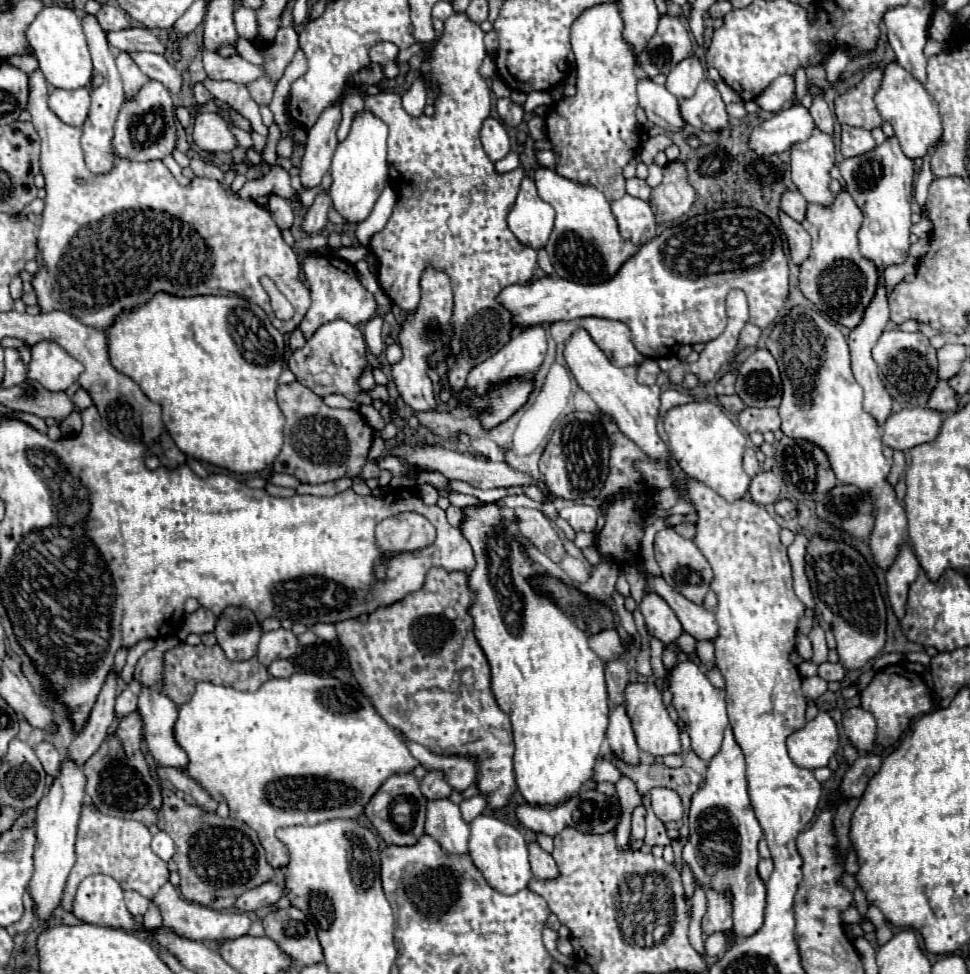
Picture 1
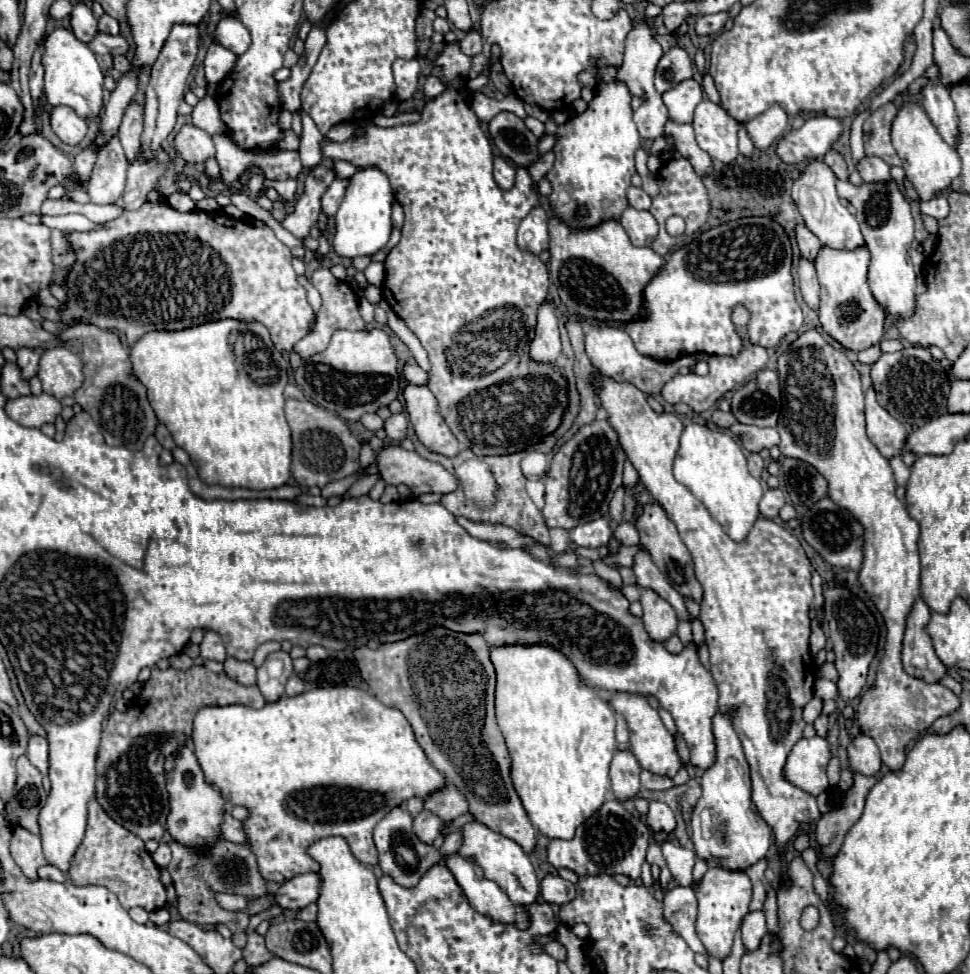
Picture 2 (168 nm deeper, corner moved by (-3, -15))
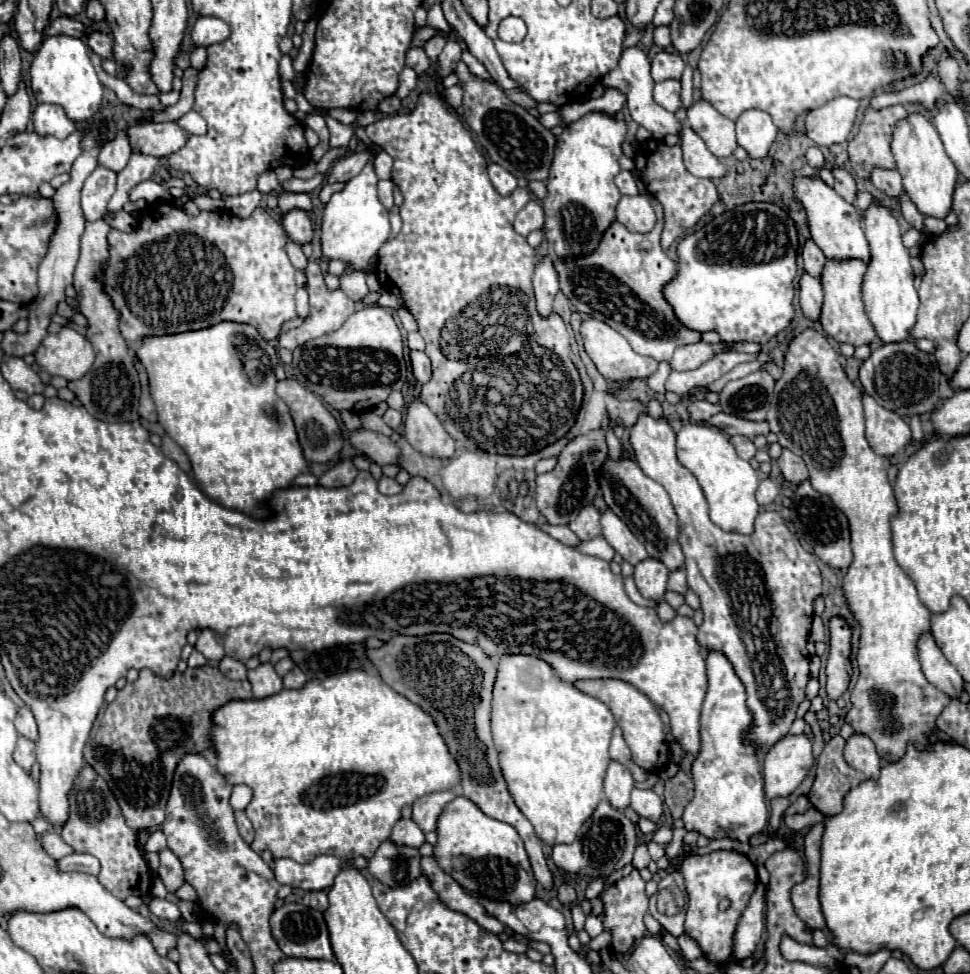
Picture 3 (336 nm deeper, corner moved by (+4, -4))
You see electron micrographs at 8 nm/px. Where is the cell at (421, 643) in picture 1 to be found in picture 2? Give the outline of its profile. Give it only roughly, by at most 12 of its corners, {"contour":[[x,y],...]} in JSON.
{"contour":[[485,638],[353,654],[475,820],[531,854]]}

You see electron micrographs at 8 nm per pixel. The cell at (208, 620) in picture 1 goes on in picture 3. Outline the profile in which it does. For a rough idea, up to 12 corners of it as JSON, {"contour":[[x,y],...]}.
{"contour":[[202,629],[194,645],[206,659],[224,657],[222,639]]}

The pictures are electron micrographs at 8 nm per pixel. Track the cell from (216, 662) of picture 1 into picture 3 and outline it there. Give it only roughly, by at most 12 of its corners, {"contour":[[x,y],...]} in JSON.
{"contour":[[210,665],[142,669],[84,759],[134,831],[162,825],[210,715],[252,699]]}

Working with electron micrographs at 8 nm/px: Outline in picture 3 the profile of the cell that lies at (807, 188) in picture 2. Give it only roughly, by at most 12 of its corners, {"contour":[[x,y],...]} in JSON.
{"contour":[[796,177],[794,195],[826,257],[870,251],[858,211],[820,177]]}

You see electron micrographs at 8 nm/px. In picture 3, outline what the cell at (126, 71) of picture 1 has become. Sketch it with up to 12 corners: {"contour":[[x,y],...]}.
{"contour":[[118,129],[102,147],[98,163],[118,173],[132,149],[126,129]]}

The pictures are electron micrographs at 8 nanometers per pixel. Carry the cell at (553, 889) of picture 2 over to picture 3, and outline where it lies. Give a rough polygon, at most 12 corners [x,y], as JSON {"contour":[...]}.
{"contour":[[562,883],[558,899],[564,905],[576,901],[576,893],[568,883]]}

